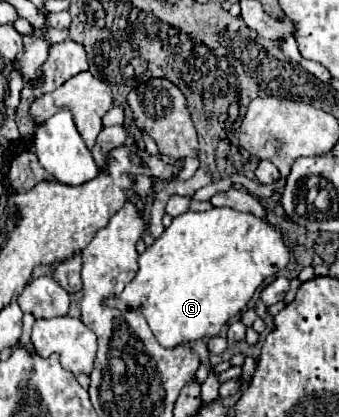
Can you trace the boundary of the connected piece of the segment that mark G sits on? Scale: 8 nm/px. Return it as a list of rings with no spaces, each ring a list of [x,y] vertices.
[[[212,208],[208,212],[186,212],[176,216],[164,234],[140,256],[140,270],[132,282],[120,294],[112,294],[104,300],[110,308],[132,310],[142,306],[142,314],[152,328],[156,340],[164,348],[174,348],[194,340],[208,340],[218,336],[222,326],[236,316],[252,298],[256,288],[268,278],[280,272],[290,260],[282,234],[274,230],[266,220],[232,208]]]

